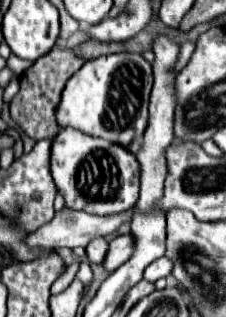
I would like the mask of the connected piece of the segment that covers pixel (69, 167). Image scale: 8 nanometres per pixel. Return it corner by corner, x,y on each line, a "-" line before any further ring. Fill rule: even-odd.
62,128
50,148
50,174
56,190
64,196
64,206
86,210
88,214
108,216
132,208
140,192
140,166
136,156
102,138
86,136
74,128

